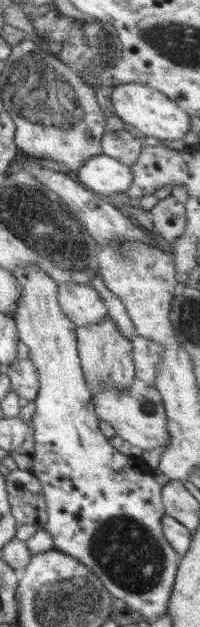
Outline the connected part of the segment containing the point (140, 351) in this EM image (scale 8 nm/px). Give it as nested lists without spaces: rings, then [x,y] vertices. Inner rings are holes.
[[[135,334],[131,337],[135,378],[154,386],[157,367],[161,361],[161,346],[149,338]]]

